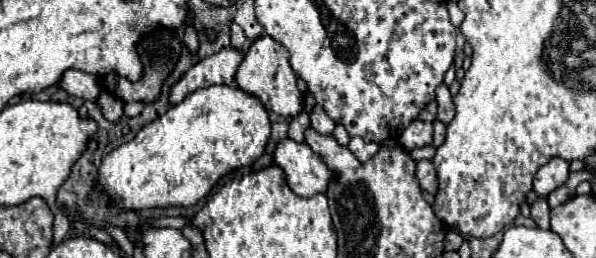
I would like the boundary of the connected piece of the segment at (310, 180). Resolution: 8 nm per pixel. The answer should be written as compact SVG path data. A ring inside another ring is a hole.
M285 138L275 148L275 164L285 170L287 184L299 196L315 196L327 192L333 172L305 142L295 142Z

